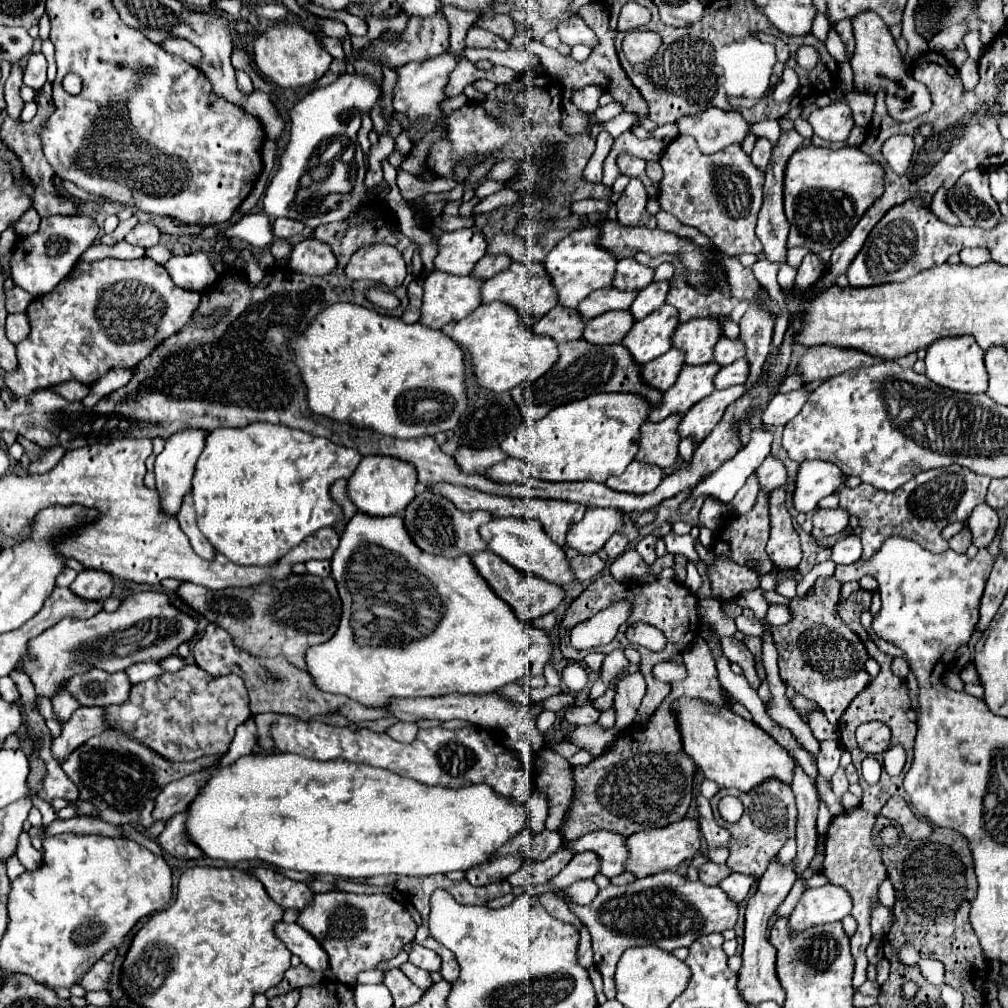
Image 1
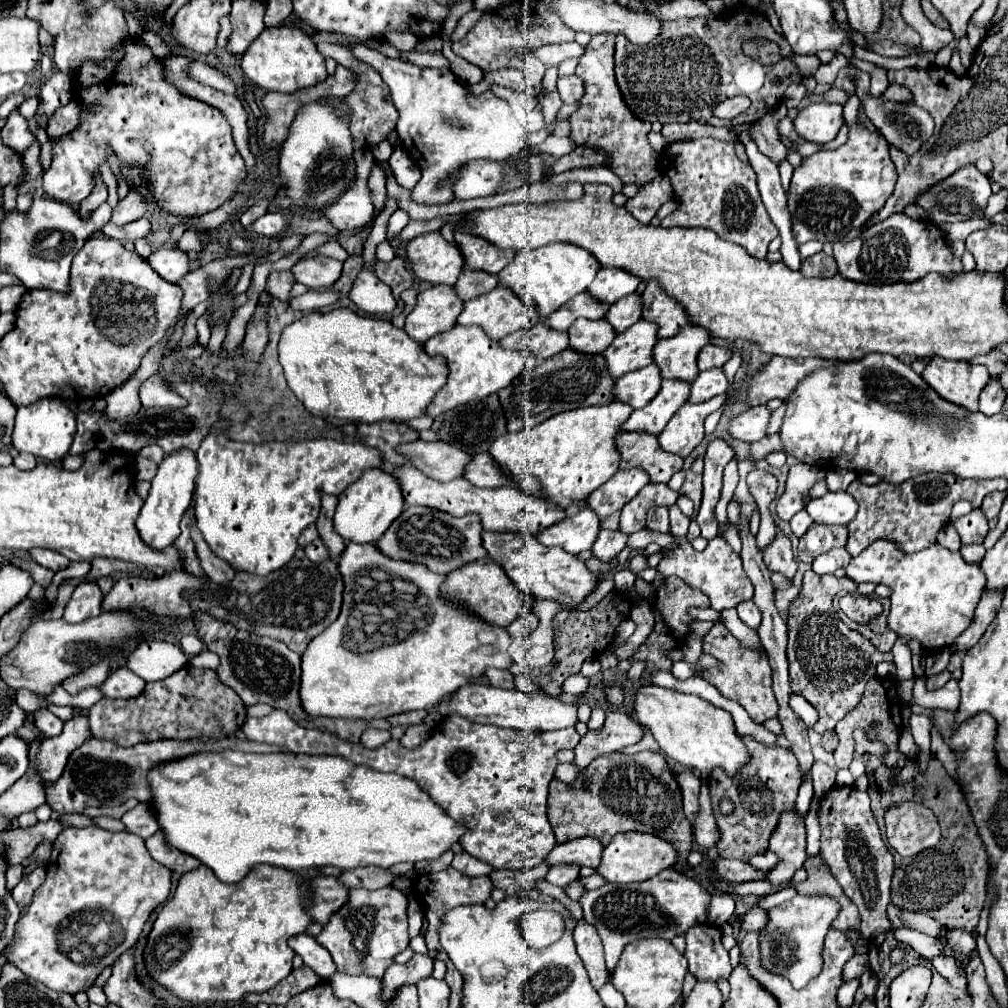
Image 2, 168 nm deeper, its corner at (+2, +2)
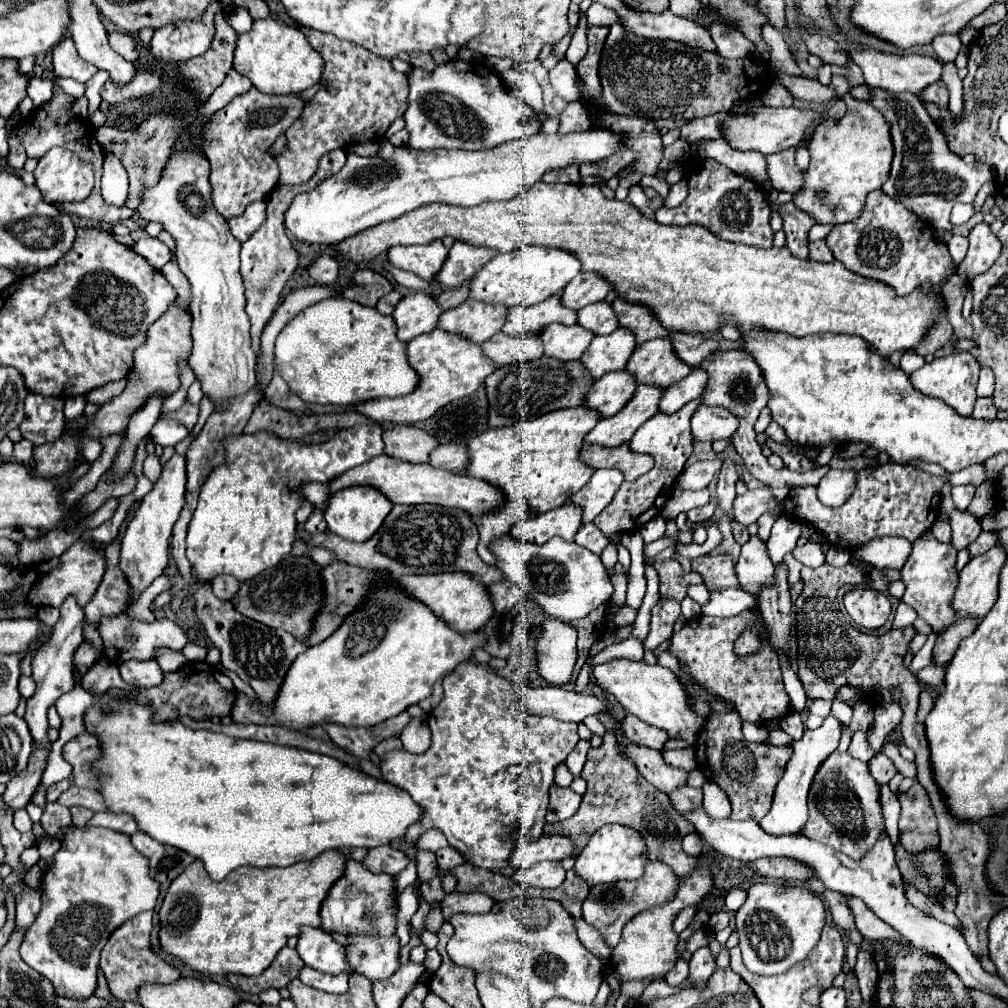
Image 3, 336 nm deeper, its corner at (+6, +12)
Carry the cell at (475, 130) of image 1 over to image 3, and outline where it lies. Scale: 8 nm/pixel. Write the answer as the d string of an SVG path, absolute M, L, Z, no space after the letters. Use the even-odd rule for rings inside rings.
M448 61L434 71L412 67L408 83L410 95L404 121L412 149L492 149L500 143L524 139L540 131L536 113L524 101L510 97L496 71L482 61Z

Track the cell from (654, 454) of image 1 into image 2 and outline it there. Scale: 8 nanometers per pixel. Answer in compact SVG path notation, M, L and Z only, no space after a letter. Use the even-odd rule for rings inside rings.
M620 433L616 435L616 449L620 451L620 469L642 469L648 473L650 483L666 483L684 461L674 453L664 453L656 435L648 433Z

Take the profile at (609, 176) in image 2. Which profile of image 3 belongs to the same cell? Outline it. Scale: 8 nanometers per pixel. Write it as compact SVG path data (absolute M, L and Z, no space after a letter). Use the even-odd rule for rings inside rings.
M632 185L630 189L628 189L628 201L632 201L638 209L642 209L642 211L646 211L646 195L644 195L644 191L642 191L642 187L640 185Z

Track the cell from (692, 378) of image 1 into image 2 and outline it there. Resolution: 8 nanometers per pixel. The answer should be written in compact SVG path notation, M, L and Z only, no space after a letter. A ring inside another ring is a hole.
M662 381L660 391L656 397L638 411L632 411L630 417L620 425L620 431L636 431L636 433L650 433L658 435L670 417L684 405L688 399L690 383L686 381Z

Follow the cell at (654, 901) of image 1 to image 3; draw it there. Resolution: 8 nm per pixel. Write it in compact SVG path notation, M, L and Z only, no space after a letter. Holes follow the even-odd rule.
M650 861L646 865L644 875L640 879L636 879L636 881L600 883L596 887L590 887L590 893L582 903L582 917L584 917L584 921L588 925L592 925L604 937L604 941L610 947L616 947L616 943L620 941L624 925L632 917L636 917L638 913L642 913L648 907L670 903L674 899L678 887L680 887L680 879L672 871L672 867L668 867L666 863L660 863L660 861Z

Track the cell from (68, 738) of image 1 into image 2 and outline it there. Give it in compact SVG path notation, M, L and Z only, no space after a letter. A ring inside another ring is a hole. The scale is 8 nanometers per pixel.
M78 713L74 719L64 723L64 729L56 737L46 737L40 743L40 751L36 755L36 773L40 775L42 783L54 783L74 749L78 749L90 737L88 717Z

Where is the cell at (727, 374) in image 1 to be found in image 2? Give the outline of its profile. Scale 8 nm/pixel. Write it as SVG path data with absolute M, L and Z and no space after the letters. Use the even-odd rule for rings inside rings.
M710 369L710 371L702 371L696 381L690 383L690 403L702 403L708 401L716 395L724 395L728 389L728 381L722 373L722 369Z

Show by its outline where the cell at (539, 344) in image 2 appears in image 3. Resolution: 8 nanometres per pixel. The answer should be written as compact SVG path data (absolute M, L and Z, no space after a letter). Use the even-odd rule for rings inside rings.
M502 331L496 333L492 339L482 343L484 355L490 357L496 365L510 365L510 363L524 363L532 359L540 359L544 351L540 351L540 335L522 335L522 337L508 337Z

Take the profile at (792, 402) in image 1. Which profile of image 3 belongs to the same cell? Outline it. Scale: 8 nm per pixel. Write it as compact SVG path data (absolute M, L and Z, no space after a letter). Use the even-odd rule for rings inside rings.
M700 405L698 411L692 415L692 435L700 441L728 439L736 433L736 427L736 415L730 415L730 411L724 407Z

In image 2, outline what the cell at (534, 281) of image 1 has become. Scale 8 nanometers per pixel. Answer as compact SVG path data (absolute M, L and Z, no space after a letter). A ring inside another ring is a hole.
M500 285L492 293L476 297L476 301L464 305L456 319L458 325L482 327L492 341L500 341L518 329L530 329L536 325L536 321L538 313L532 309L532 305L520 305L520 301L516 301L508 289L500 289Z

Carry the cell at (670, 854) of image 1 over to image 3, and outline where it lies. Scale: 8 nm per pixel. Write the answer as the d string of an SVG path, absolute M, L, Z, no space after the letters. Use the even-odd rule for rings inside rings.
M612 823L612 825L604 825L590 837L588 845L578 855L574 869L582 879L588 881L588 885L598 885L598 883L612 883L620 879L640 879L640 875L644 873L644 863L648 861L650 859L648 859L644 837L632 827Z

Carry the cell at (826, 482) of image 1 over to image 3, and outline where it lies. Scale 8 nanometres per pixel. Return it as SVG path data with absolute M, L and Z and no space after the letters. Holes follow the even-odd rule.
M766 487L746 491L744 495L738 495L734 501L734 519L740 521L742 525L750 525L756 519L760 519L764 511L780 511L780 503L782 501L776 501L772 491Z

